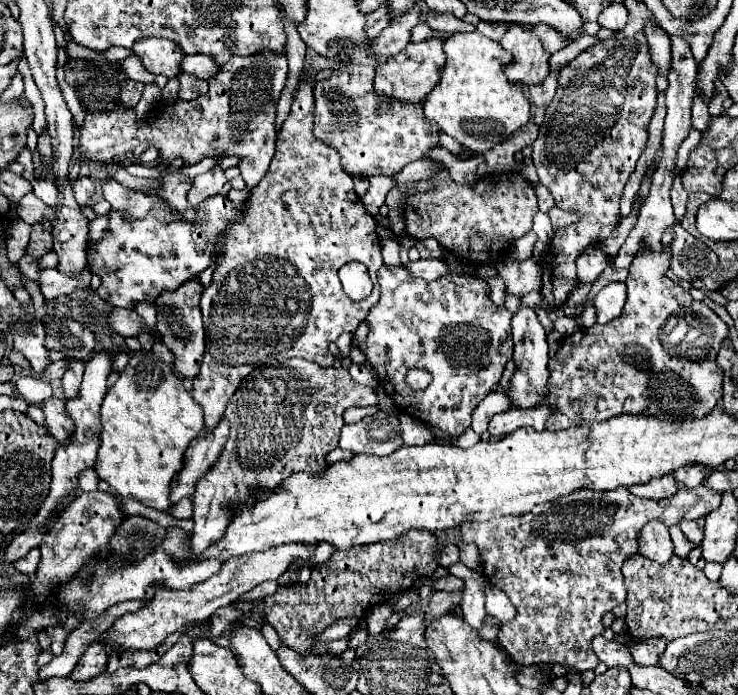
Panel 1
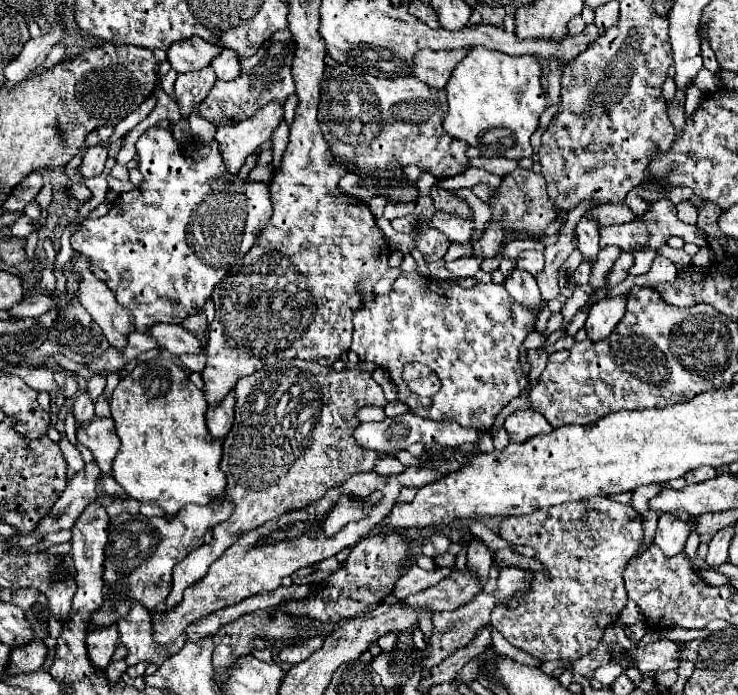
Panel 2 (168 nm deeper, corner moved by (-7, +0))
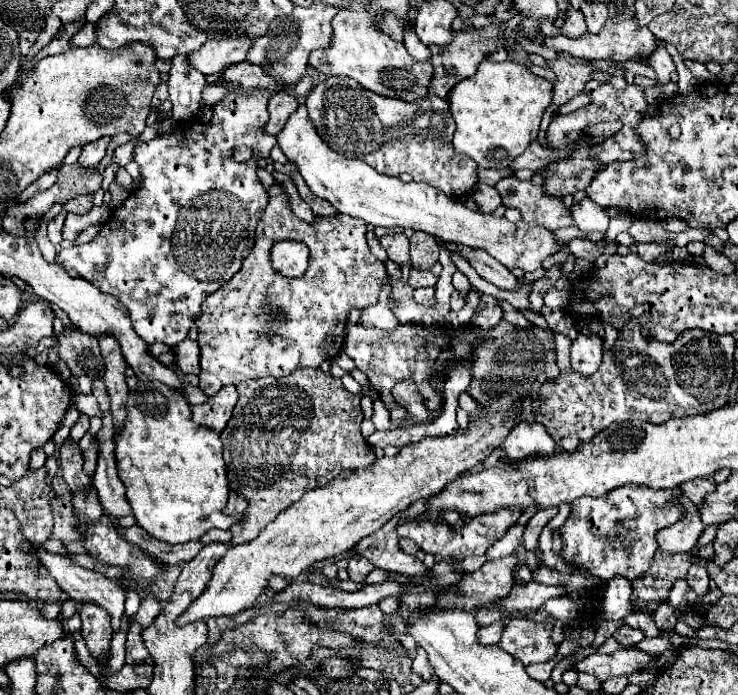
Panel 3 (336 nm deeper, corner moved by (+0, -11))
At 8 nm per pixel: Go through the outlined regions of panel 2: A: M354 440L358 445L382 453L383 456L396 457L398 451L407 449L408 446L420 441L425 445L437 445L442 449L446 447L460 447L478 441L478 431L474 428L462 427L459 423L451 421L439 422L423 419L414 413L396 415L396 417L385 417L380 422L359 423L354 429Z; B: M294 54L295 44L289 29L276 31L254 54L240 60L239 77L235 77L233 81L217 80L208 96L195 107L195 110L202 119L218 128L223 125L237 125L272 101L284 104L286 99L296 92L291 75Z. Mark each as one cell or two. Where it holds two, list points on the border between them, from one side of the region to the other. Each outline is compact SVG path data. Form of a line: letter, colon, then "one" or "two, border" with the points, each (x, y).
A: one
B: one

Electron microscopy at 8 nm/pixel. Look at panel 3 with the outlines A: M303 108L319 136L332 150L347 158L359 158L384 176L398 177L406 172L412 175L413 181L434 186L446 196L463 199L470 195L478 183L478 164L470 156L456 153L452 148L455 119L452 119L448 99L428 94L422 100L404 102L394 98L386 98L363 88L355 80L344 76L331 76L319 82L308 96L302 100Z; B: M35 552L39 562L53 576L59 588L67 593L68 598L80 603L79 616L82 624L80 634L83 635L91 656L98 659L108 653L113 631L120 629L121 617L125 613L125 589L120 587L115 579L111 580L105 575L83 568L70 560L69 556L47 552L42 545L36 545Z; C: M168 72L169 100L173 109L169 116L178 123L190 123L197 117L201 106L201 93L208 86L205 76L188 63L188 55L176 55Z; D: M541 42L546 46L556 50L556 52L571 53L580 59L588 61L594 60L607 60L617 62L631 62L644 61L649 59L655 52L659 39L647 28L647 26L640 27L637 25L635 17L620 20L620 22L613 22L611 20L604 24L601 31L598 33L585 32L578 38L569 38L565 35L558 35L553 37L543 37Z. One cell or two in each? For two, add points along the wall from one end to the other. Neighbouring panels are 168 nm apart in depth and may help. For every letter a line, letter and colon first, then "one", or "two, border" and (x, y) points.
A: one
B: two, border (80, 603), (92, 602), (101, 606), (110, 616), (110, 625), (114, 630)
C: one
D: one

